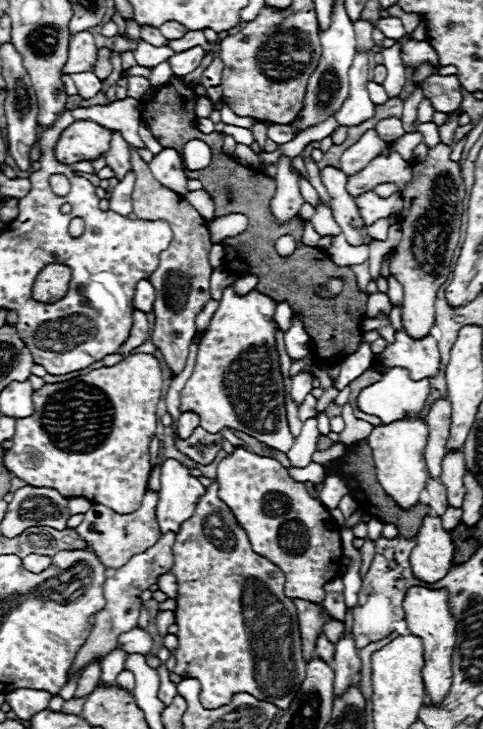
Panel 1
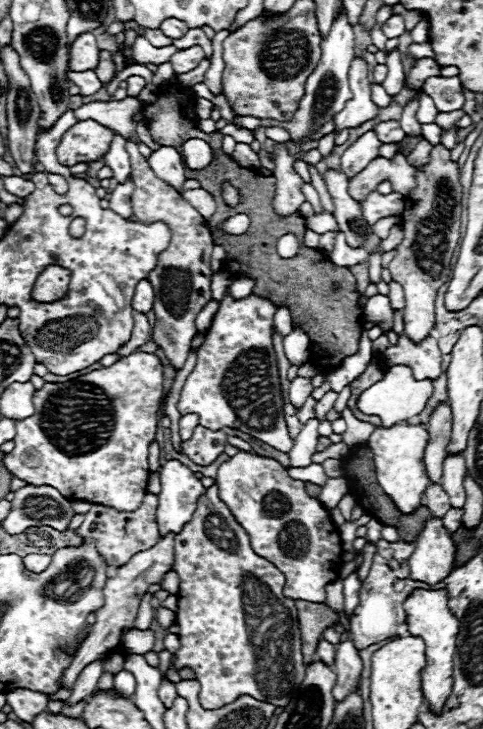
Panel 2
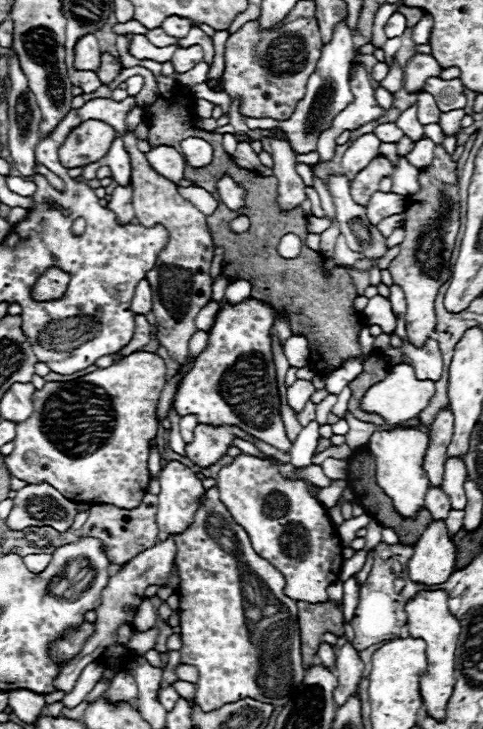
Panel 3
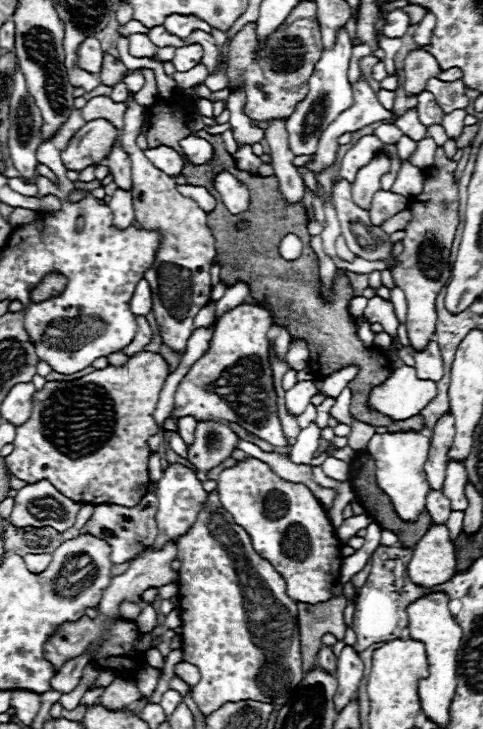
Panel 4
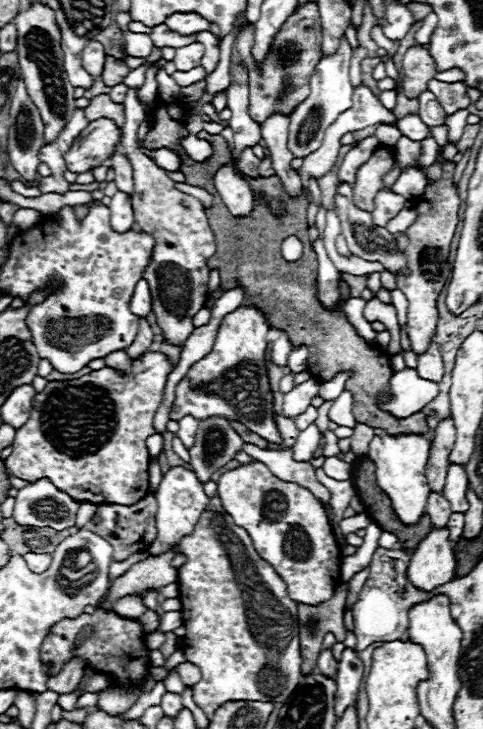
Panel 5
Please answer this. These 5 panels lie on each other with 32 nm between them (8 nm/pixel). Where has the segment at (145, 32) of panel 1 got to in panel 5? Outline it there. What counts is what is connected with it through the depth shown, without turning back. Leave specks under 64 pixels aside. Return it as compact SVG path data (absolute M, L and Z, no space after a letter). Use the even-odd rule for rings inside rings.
M164 24L152 28L150 38L152 38L154 46L158 46L158 48L164 48L164 46L180 48L180 46L184 46L184 44L188 44L188 42L194 40L194 36L180 36L180 34L176 34L176 32L170 32Z

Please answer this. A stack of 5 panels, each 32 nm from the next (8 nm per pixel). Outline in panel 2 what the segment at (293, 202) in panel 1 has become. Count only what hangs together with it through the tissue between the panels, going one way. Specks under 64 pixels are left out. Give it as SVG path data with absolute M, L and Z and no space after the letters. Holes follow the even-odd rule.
M276 144L274 148L276 152L276 170L274 170L274 178L276 178L276 196L272 200L272 206L276 210L276 214L280 216L290 216L294 214L302 202L304 202L304 194L300 190L302 186L302 178L294 172L292 164L294 164L294 156L290 156L284 148L284 144Z

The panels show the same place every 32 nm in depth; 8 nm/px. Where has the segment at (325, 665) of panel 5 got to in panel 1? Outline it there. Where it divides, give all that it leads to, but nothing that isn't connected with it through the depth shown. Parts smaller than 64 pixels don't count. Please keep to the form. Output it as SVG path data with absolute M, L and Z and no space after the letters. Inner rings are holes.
M320 632L320 636L316 638L316 656L328 664L334 658L334 644L324 636L324 632Z

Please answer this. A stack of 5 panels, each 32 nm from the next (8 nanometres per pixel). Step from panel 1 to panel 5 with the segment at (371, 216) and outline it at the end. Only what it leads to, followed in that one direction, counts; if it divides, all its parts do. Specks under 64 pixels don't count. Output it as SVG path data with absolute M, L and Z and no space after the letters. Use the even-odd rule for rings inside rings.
M380 190L374 196L374 210L372 210L372 222L376 226L386 226L390 218L394 218L406 204L406 198L400 194L394 194L390 190Z

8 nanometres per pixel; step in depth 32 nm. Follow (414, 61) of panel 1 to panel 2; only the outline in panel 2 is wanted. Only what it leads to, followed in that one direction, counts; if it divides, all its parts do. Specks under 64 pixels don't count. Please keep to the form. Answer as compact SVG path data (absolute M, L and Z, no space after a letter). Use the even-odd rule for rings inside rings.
M412 42L408 46L408 54L410 54L412 60L418 60L418 58L436 58L430 44L416 44L416 42Z

